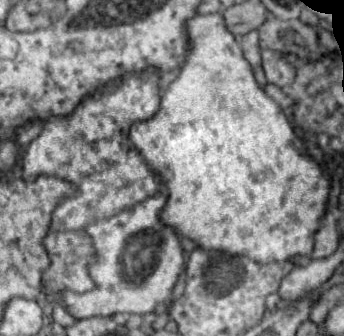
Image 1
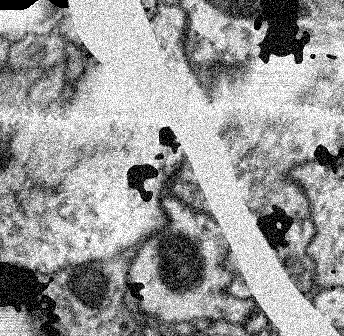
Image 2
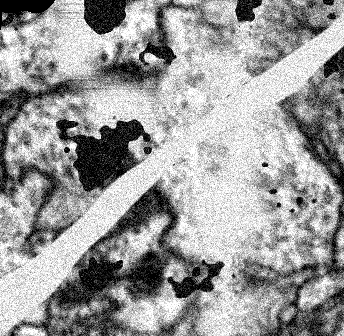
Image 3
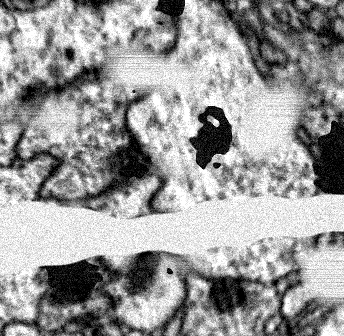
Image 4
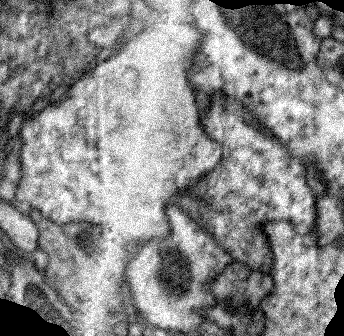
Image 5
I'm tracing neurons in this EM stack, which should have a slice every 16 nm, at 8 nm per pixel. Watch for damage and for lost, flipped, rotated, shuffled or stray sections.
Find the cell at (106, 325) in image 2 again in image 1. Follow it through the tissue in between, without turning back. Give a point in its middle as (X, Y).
(225, 293)

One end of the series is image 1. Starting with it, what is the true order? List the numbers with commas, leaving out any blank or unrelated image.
1, 2, 5, 3, 4

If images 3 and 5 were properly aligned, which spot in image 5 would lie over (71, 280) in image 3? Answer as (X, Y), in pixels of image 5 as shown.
(247, 295)

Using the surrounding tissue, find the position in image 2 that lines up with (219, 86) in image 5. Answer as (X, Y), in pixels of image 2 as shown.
(217, 59)

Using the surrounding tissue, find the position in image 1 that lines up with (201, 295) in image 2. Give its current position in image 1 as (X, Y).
(119, 289)

